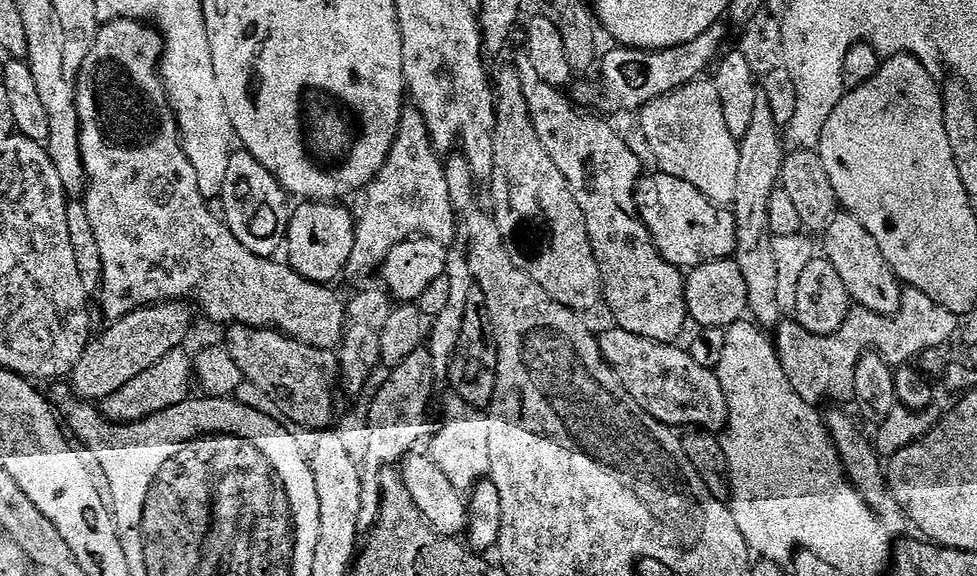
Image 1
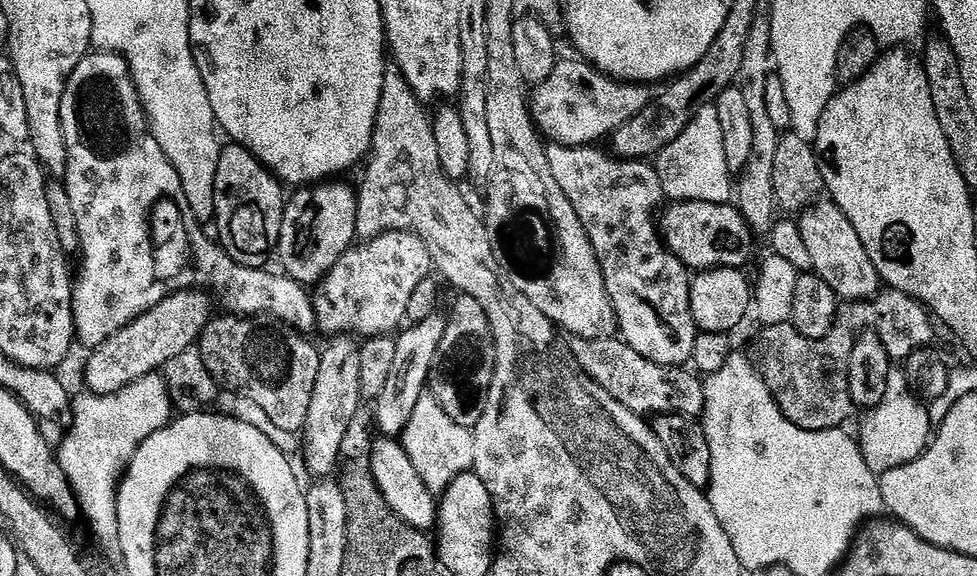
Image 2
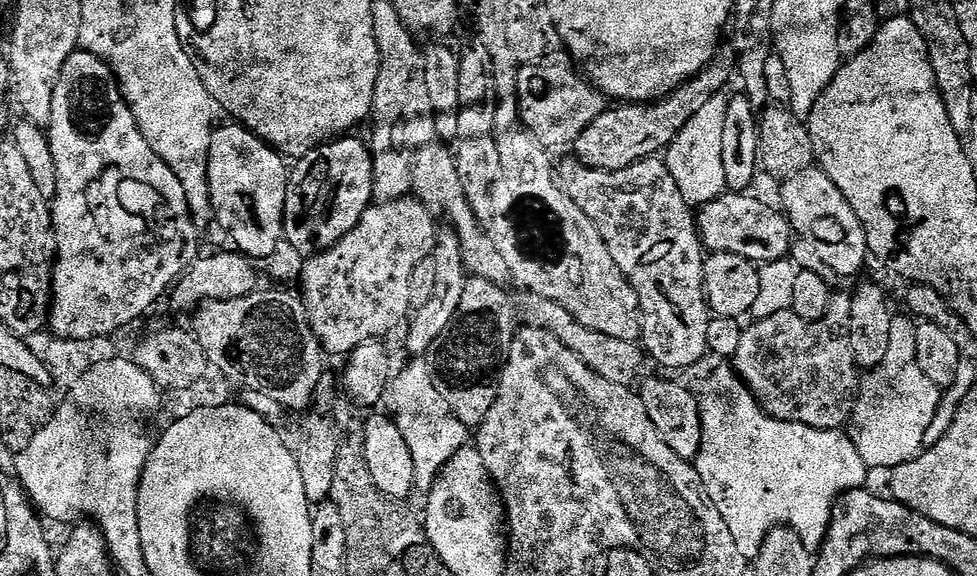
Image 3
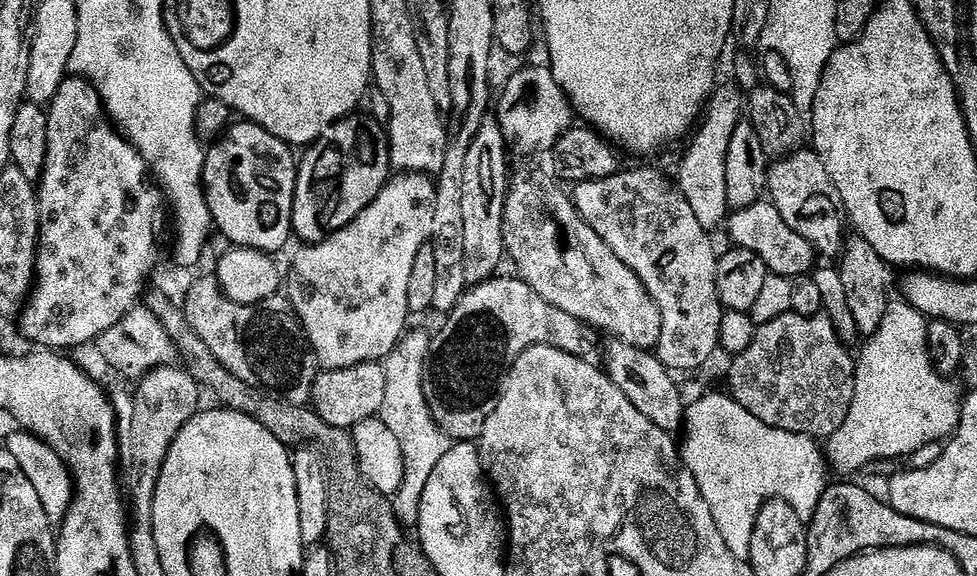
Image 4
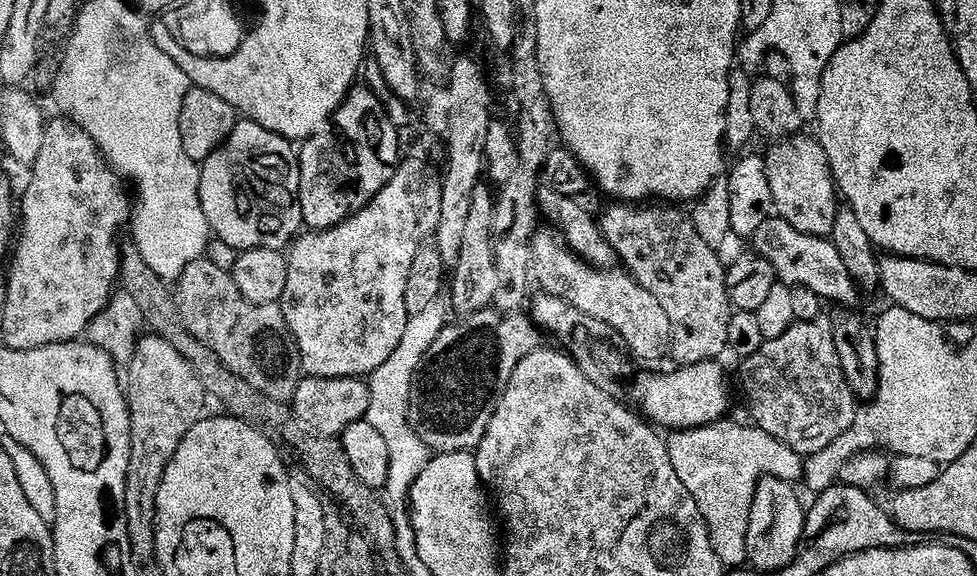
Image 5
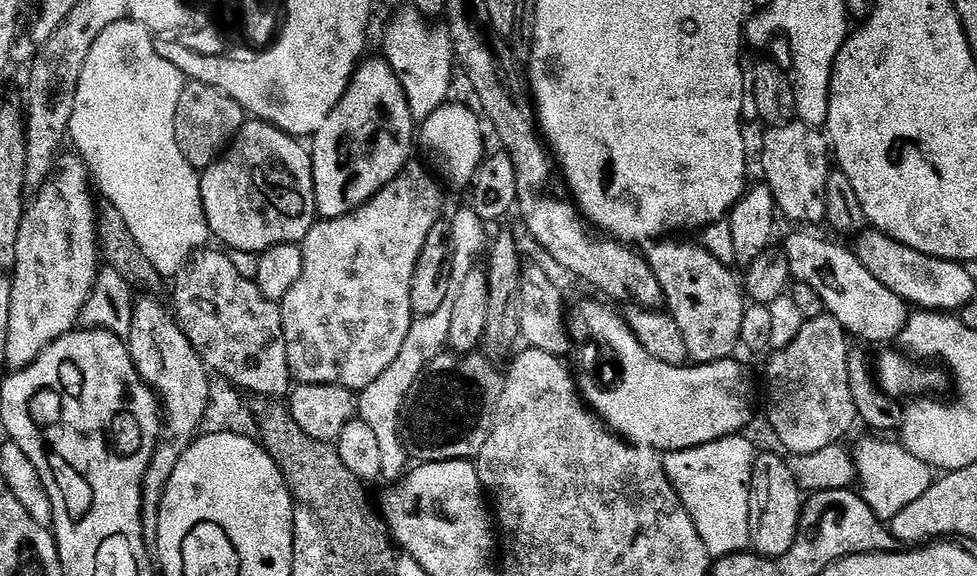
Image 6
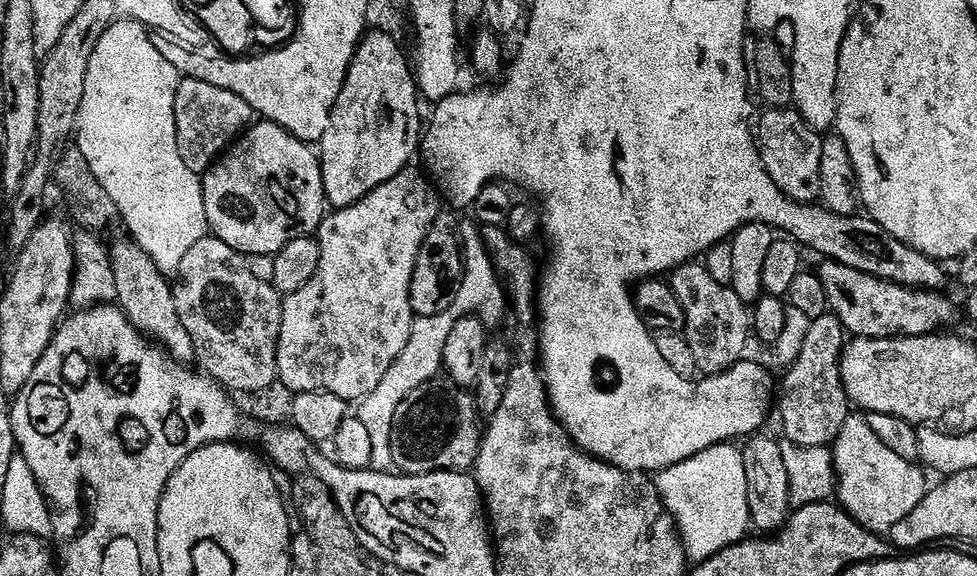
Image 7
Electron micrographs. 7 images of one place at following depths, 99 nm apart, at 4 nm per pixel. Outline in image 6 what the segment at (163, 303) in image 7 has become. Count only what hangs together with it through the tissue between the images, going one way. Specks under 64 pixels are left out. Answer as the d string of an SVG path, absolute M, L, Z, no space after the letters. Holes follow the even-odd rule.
M146 294L135 301L133 324L126 337L128 352L131 354L135 368L144 382L150 385L161 402L164 418L164 429L161 443L151 458L151 464L143 478L143 540L150 552L157 548L158 518L160 506L169 485L170 475L178 464L185 450L201 431L207 404L209 388L212 381L209 369L204 360L186 338L184 331L175 320L175 315L153 295Z

